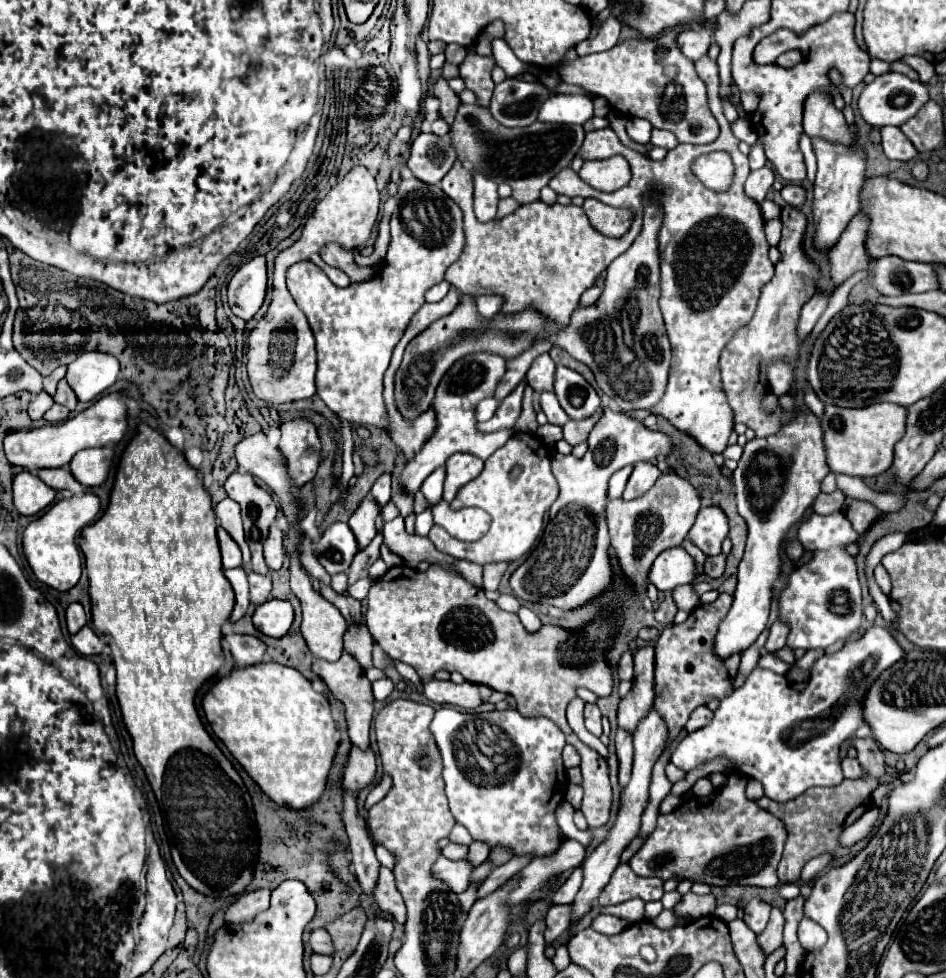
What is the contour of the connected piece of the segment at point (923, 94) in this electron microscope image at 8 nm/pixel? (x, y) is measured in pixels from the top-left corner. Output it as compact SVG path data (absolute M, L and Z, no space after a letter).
M888 72L888 74L874 78L870 84L864 86L864 90L858 98L858 110L860 110L860 116L864 118L864 122L874 128L900 126L906 120L910 120L924 106L924 102L928 102L928 90L920 82L914 82L914 80L906 78L904 74Z

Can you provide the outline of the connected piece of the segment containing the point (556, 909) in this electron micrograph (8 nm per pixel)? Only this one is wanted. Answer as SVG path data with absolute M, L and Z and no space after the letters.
M553 905L545 916L546 929L544 938L546 948L558 938L569 926L572 905Z

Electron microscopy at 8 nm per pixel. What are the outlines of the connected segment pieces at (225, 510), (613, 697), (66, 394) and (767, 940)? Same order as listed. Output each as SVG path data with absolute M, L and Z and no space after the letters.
M224 498L224 500L214 508L214 514L216 514L220 526L222 526L222 528L232 536L232 540L240 546L244 566L250 564L250 550L248 550L248 544L246 544L246 540L244 540L244 532L242 532L240 506L238 506L234 500Z
M615 679L615 687L614 691L608 698L598 698L596 700L596 706L602 710L602 714L610 720L610 724L612 724L612 730L616 730L616 710L618 710L618 702L620 702L620 698L618 698L617 689L618 689L619 680Z
M60 380L60 382L58 382L58 390L56 390L56 394L54 394L54 402L66 406L68 410L74 410L74 408L76 408L78 398L76 398L76 394L72 392L72 388L66 384L66 380Z
M774 906L774 920L768 922L762 934L758 934L758 946L764 952L764 956L770 956L776 948L782 946L782 928L784 928L782 912Z

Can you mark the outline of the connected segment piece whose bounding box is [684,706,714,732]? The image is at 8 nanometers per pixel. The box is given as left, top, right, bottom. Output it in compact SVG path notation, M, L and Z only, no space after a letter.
M700 706L700 708L696 708L692 714L690 714L690 720L686 722L686 732L694 732L694 730L698 730L698 728L702 728L702 726L706 726L710 720L712 720L712 710L708 710L706 706Z

